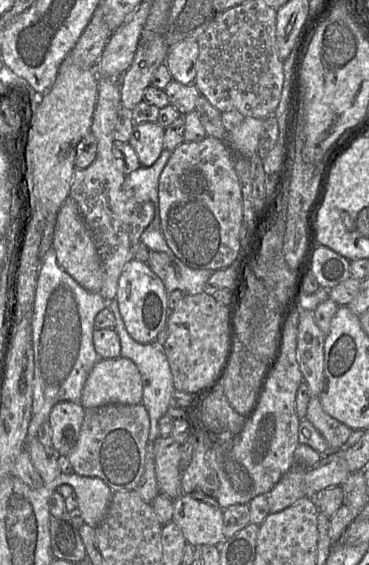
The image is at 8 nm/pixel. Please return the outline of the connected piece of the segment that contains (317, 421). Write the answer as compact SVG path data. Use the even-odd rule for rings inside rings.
M309 398L306 419L321 433L332 452L345 447L352 430L331 416L327 415L320 404L319 398Z

